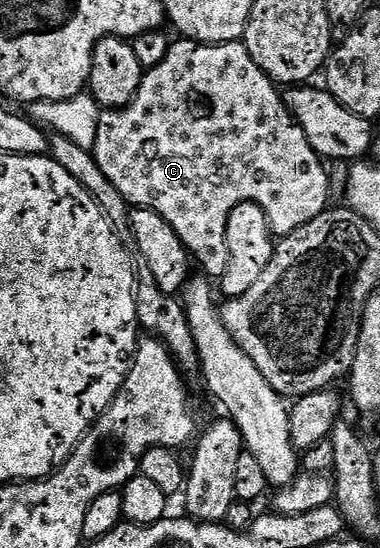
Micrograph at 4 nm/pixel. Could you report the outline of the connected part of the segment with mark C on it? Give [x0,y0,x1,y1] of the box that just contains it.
[92,37,330,281]

